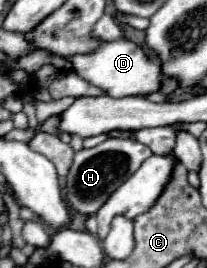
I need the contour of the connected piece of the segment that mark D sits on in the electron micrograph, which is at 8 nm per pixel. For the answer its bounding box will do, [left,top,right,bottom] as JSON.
[70,38,162,98]

